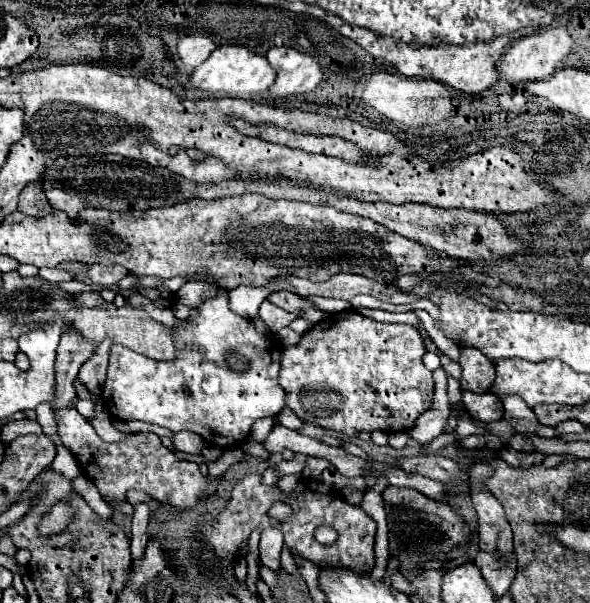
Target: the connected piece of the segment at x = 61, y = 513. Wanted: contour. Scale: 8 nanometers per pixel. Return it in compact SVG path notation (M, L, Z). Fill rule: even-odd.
M59 502L53 506L53 510L43 516L41 524L39 524L39 534L47 536L47 534L59 534L71 520L73 510L67 506L67 502Z

